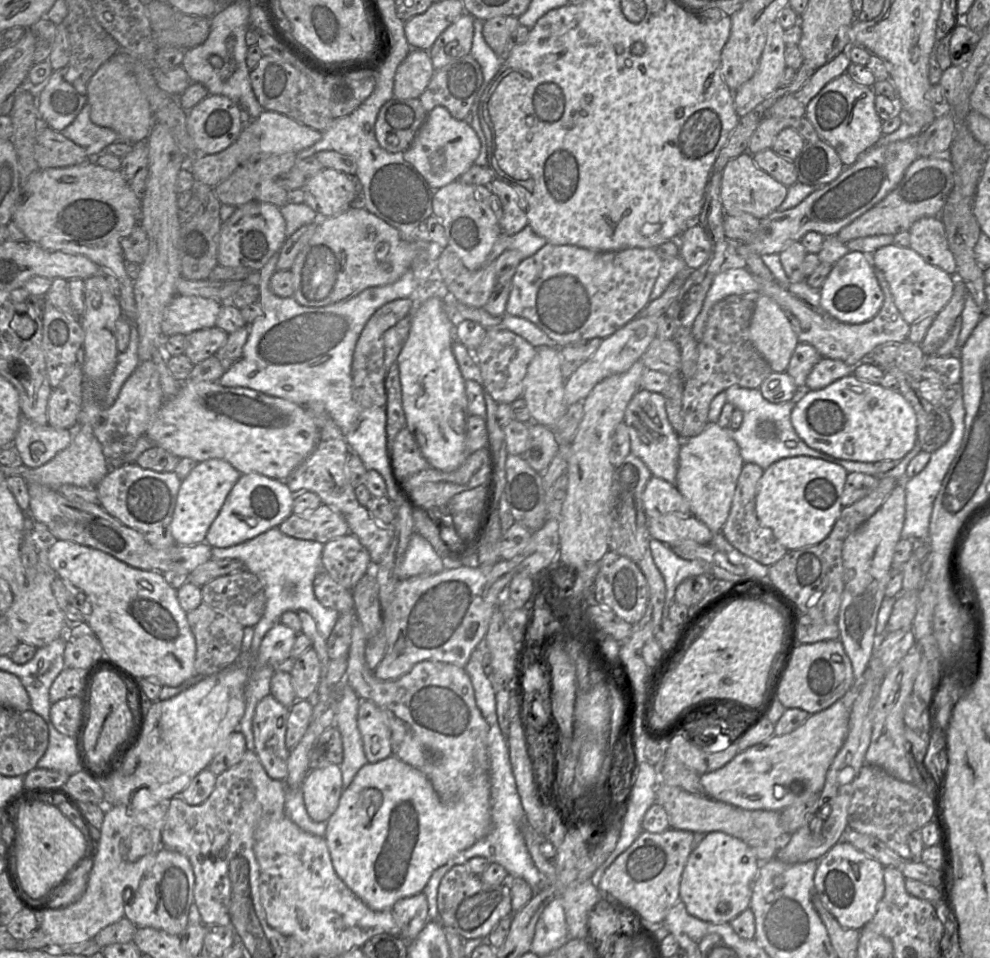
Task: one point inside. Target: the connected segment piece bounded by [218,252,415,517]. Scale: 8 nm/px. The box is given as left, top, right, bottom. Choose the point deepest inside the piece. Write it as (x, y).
(301, 354)

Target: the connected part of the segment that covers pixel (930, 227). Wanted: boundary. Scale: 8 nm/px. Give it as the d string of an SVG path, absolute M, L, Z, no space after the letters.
M922 217L910 229L910 248L927 263L939 267L950 275L956 275L956 262L949 249L944 224L940 217Z

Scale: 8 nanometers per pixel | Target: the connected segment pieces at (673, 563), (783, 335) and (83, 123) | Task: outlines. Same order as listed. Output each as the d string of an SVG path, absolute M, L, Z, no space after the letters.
M652 537L649 540L649 547L653 561L664 579L666 594L662 618L667 618L677 586L691 576L702 574L709 576L709 565L701 560L683 559L667 545Z
M761 294L749 324L749 337L772 372L785 372L799 340L779 305Z
M88 103L84 105L74 121L60 132L85 149L90 159L96 158L102 154L106 146L120 139L112 129L98 126L91 121Z

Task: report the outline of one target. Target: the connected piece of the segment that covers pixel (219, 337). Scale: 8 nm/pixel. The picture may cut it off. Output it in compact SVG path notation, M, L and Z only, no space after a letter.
M217 326L201 329L186 335L184 355L194 364L215 355L224 345L228 334Z

